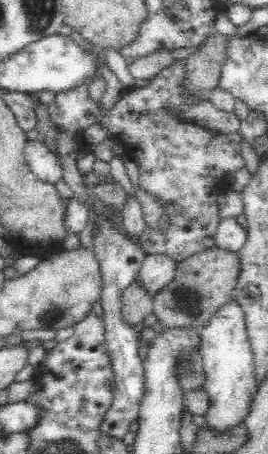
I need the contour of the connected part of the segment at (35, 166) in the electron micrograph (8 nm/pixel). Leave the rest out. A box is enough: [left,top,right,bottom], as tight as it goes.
[24,139,62,185]

